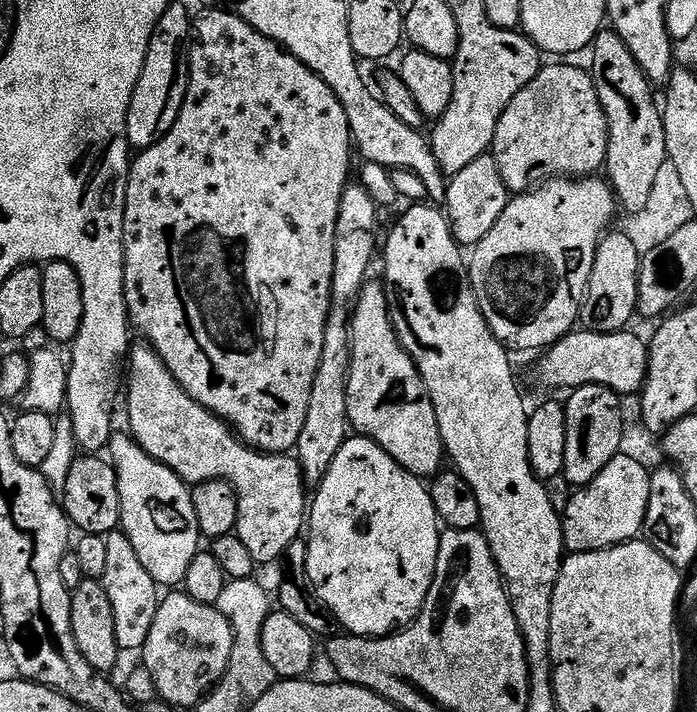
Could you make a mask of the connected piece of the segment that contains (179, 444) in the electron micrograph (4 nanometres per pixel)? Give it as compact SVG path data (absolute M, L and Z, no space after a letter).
M147 342L133 343L126 361L126 392L128 388L128 428L133 440L146 450L146 454L162 462L170 470L174 470L185 482L199 482L201 480L225 480L238 498L238 522L235 535L242 538L246 550L250 550L251 557L261 566L279 561L290 546L290 542L301 539L306 528L306 509L310 500L304 491L304 475L300 469L300 461L292 454L277 454L275 452L258 452L249 448L235 431L223 420L219 420L210 410L206 410L170 374L170 370L162 362L162 358L151 344Z

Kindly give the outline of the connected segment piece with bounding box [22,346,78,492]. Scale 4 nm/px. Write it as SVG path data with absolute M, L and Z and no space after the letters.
M55 347L40 348L36 353L28 356L30 366L30 382L26 386L22 397L22 408L26 412L41 412L47 416L55 417L55 432L53 448L49 451L49 457L43 462L43 469L46 469L45 476L55 491L63 491L70 474L70 468L78 457L78 445L74 438L73 420L65 411L68 402L68 370L69 365L55 352Z

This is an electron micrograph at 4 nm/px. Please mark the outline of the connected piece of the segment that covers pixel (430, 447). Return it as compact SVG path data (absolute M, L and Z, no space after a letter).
M380 282L365 284L364 291L356 300L350 321L352 333L352 365L348 383L348 422L359 435L373 440L394 462L398 462L410 474L421 478L432 478L441 471L446 453L442 434L438 430L438 418L432 405L424 379L416 368L412 356L400 345L400 339L392 325L392 314L388 311L388 294Z

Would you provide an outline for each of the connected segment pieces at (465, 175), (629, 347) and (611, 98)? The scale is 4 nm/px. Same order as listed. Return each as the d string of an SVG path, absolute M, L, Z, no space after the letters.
M491 154L482 158L474 158L466 170L448 180L446 197L446 215L452 226L452 236L461 246L474 246L494 230L494 222L502 218L502 210L506 210L510 193L506 182L502 182L502 174L498 174L498 162Z
M573 330L557 344L552 345L543 353L544 356L536 364L536 376L544 388L581 388L582 386L606 386L617 392L621 398L635 397L643 389L648 380L648 344L640 341L632 330L598 334L587 330Z
M602 30L592 41L590 49L592 55L592 68L590 75L594 82L594 90L598 90L598 102L602 102L602 110L606 114L608 123L608 158L606 161L607 183L612 189L613 196L616 197L617 205L624 208L628 214L640 212L646 202L649 201L650 192L657 180L658 170L662 169L662 164L669 161L666 150L666 130L664 129L664 117L661 105L652 97L654 86L646 78L642 66L634 62L634 54L626 50L626 42L618 38L618 34L611 30Z

